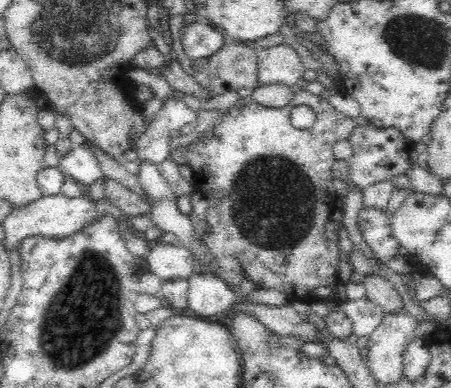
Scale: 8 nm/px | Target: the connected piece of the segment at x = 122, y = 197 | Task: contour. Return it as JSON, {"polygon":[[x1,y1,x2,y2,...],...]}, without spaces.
{"polygon":[[104,178,105,198,121,210,126,217,151,214,151,205,141,195,122,186,118,180]]}

